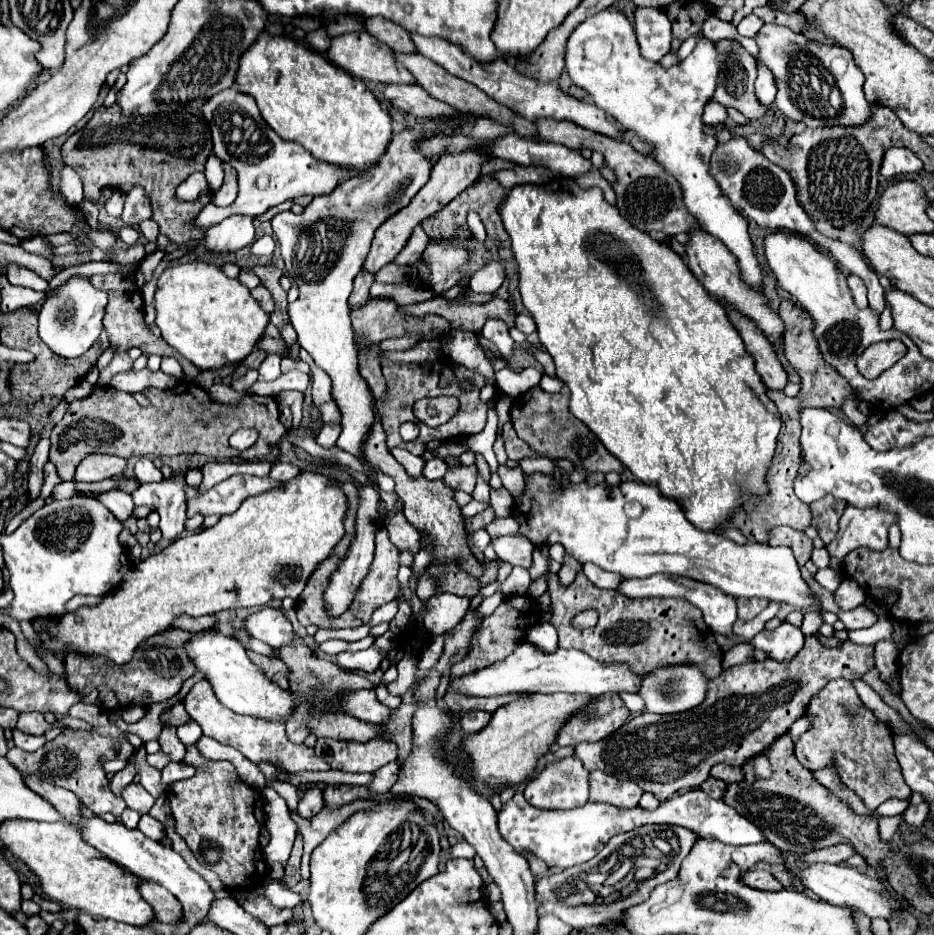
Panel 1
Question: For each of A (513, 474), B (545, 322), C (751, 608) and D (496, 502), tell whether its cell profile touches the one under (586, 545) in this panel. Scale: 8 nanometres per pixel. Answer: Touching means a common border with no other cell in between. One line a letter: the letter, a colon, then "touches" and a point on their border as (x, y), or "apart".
A: touches (524, 489)
B: touches (677, 503)
C: touches (752, 597)
D: touches (513, 506)

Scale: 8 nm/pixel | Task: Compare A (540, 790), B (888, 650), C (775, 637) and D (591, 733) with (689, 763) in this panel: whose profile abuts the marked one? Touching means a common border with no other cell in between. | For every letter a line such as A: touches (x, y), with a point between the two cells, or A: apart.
A: touches (581, 762)
B: touches (872, 656)
C: touches (792, 657)
D: touches (604, 737)

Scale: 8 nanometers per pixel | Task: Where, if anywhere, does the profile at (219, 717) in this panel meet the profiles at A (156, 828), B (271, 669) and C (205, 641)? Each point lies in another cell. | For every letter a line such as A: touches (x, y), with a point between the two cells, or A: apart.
A: apart
B: apart
C: touches (236, 711)

